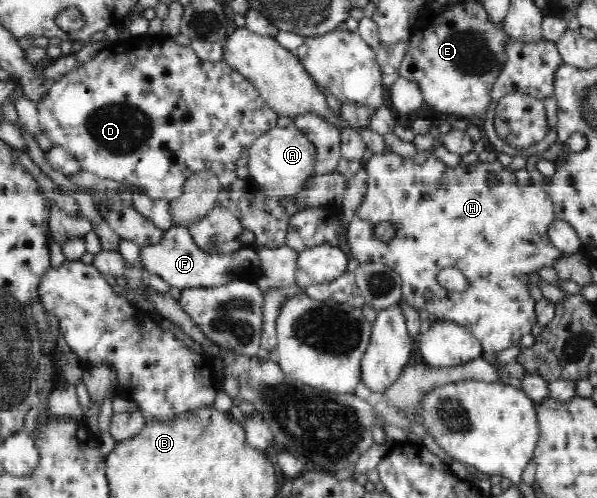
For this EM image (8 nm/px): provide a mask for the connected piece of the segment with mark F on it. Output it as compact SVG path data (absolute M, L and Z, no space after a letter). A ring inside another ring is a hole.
M172 226L164 231L164 239L158 245L143 246L140 250L141 263L150 275L159 275L170 286L177 289L208 288L245 280L257 283L264 275L258 256L259 248L246 246L233 253L201 251L193 242L188 227Z

